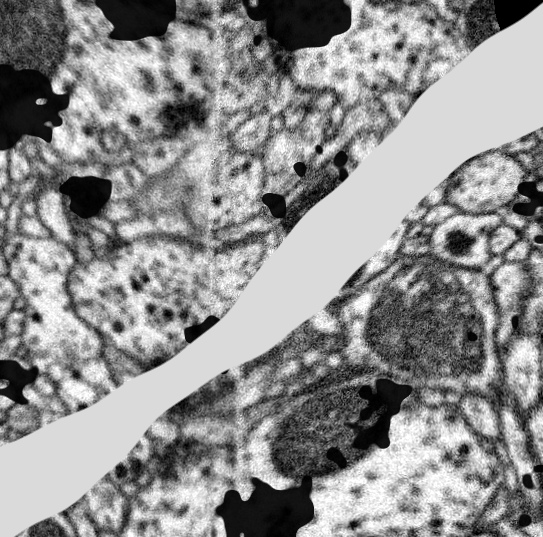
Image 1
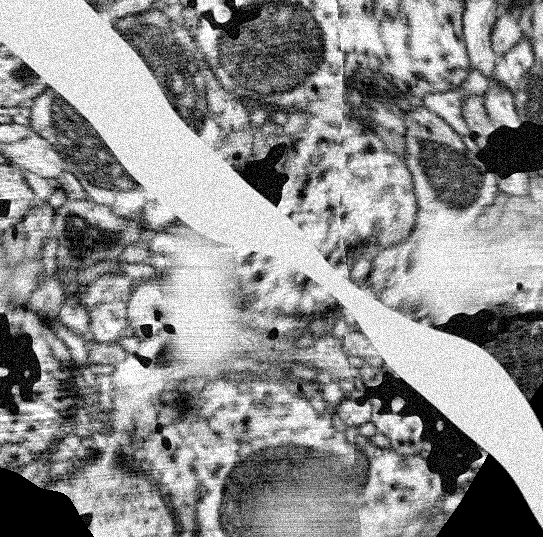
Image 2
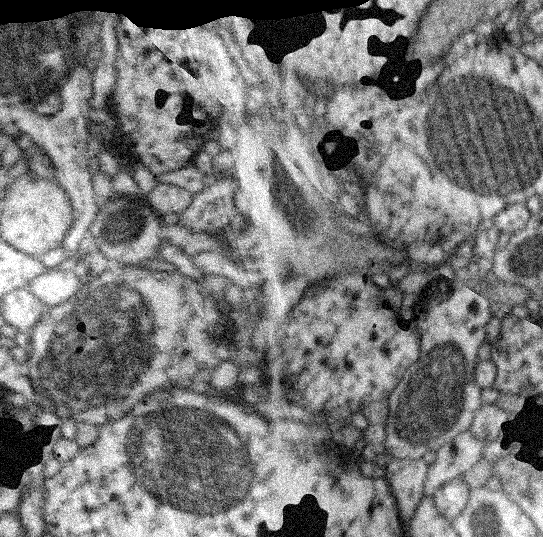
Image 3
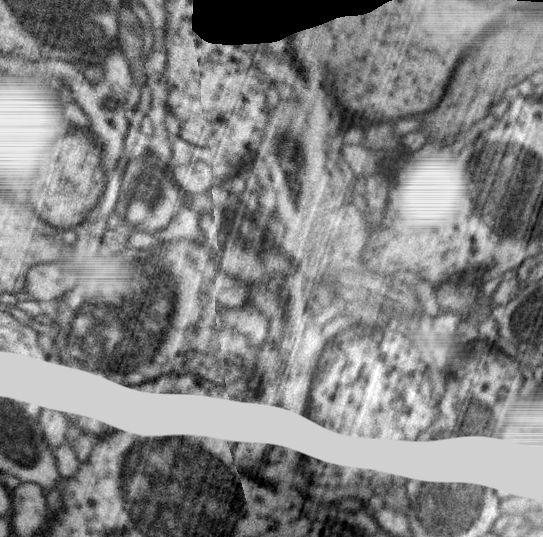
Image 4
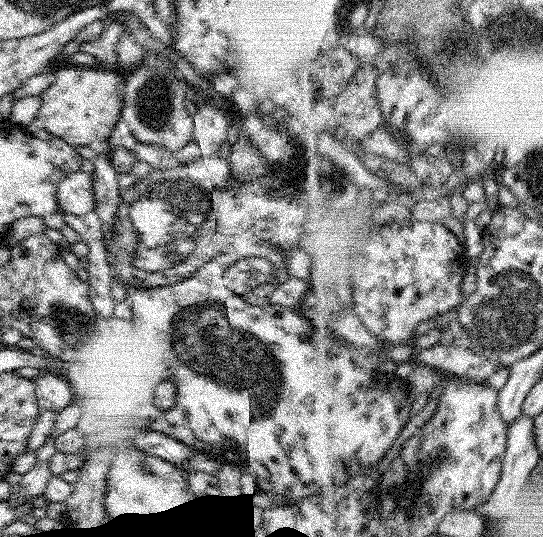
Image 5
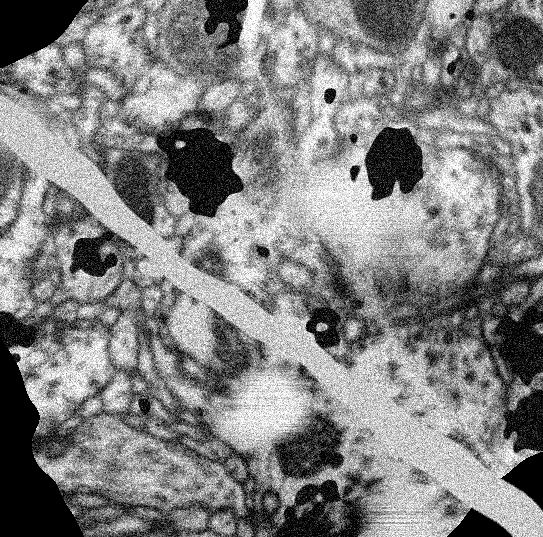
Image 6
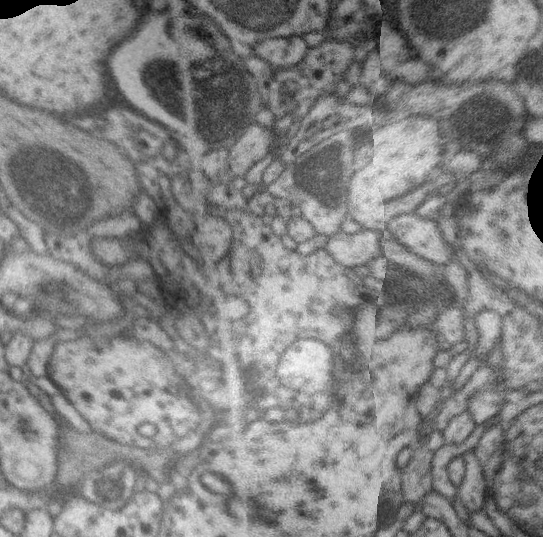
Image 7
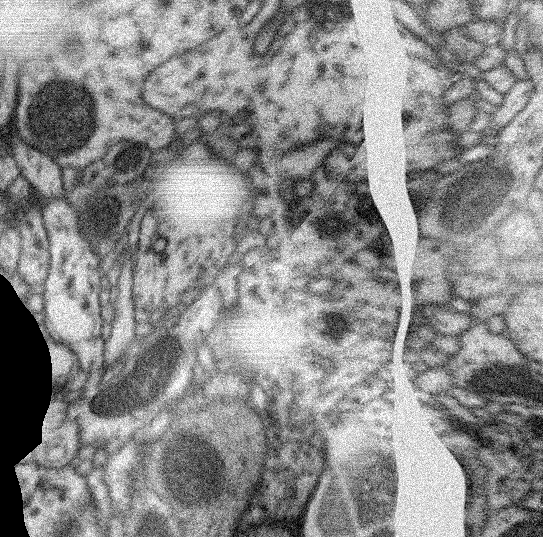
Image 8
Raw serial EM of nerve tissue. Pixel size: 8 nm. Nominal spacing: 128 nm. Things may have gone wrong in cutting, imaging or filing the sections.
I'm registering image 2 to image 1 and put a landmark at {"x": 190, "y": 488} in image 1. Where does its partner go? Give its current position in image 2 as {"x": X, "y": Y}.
{"x": 376, "y": 60}

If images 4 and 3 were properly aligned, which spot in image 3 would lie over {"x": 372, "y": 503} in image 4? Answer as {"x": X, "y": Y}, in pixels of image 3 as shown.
{"x": 364, "y": 422}

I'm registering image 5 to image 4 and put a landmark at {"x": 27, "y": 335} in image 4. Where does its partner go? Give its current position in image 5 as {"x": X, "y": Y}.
{"x": 63, "y": 259}

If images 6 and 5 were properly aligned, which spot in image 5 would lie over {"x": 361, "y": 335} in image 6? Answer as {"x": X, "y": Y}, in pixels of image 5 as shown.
{"x": 292, "y": 307}

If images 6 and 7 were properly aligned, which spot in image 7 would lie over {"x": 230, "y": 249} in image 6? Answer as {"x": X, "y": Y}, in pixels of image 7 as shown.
{"x": 293, "y": 290}

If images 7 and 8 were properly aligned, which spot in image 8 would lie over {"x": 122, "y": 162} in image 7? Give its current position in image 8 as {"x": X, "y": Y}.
{"x": 269, "y": 465}

